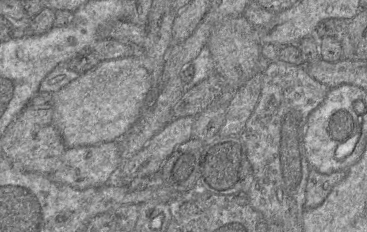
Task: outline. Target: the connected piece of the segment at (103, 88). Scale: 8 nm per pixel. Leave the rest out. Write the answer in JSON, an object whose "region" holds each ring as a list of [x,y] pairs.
{"region":[[[138,51],[123,58],[100,61],[93,69],[52,93],[53,123],[66,148],[119,141],[138,119],[150,91],[151,77]]]}

